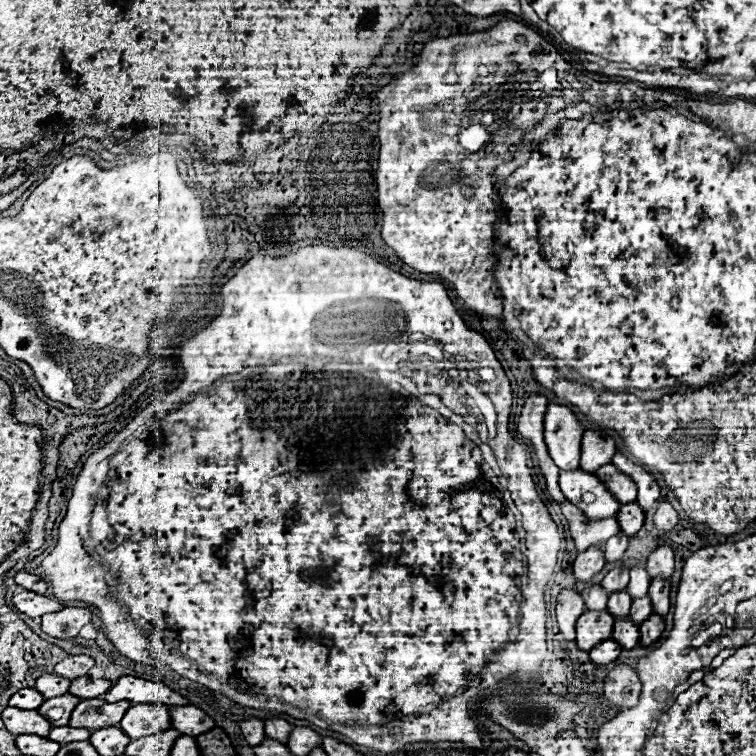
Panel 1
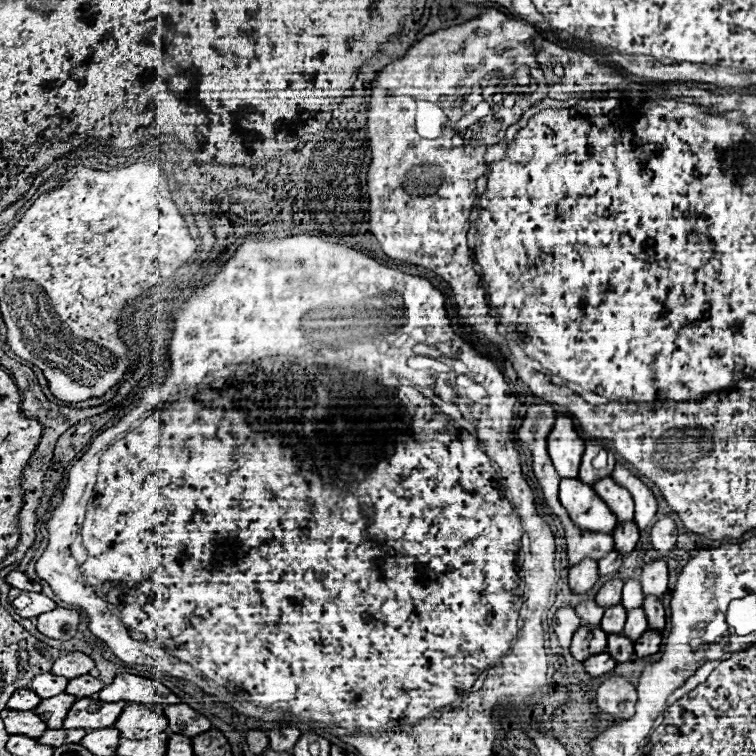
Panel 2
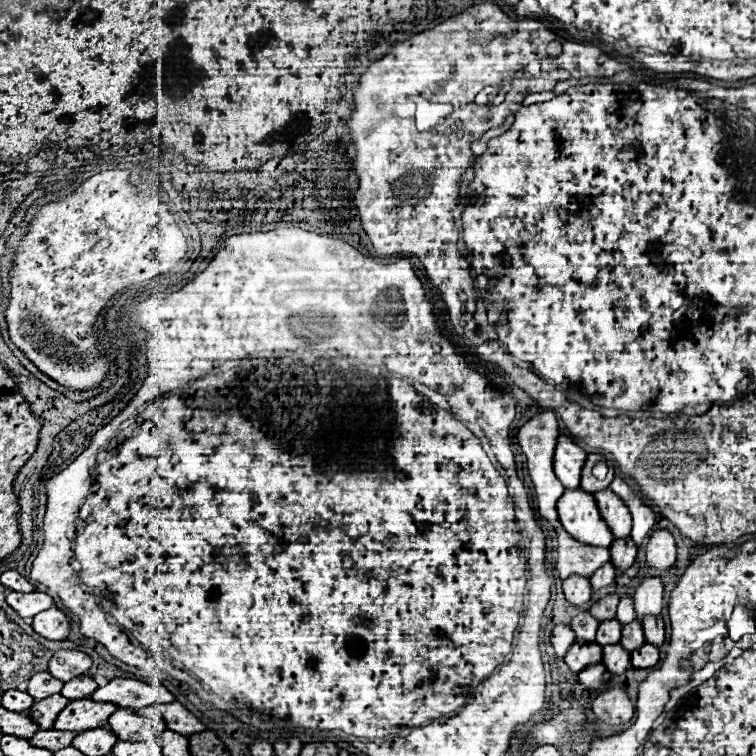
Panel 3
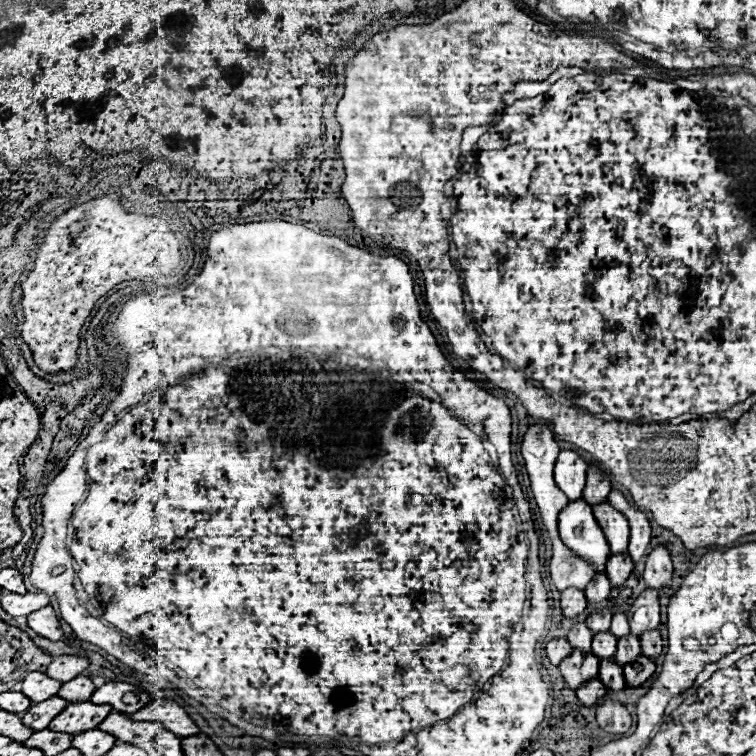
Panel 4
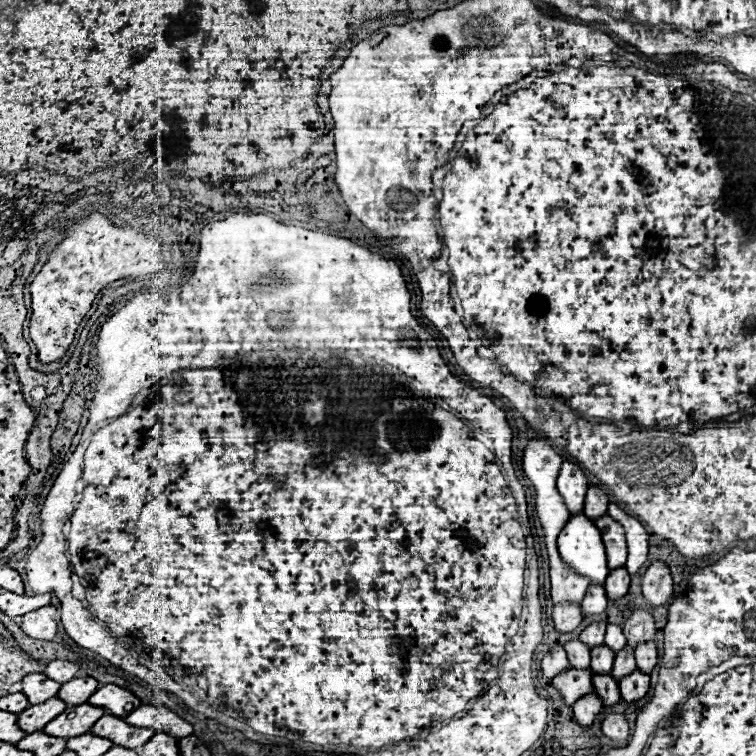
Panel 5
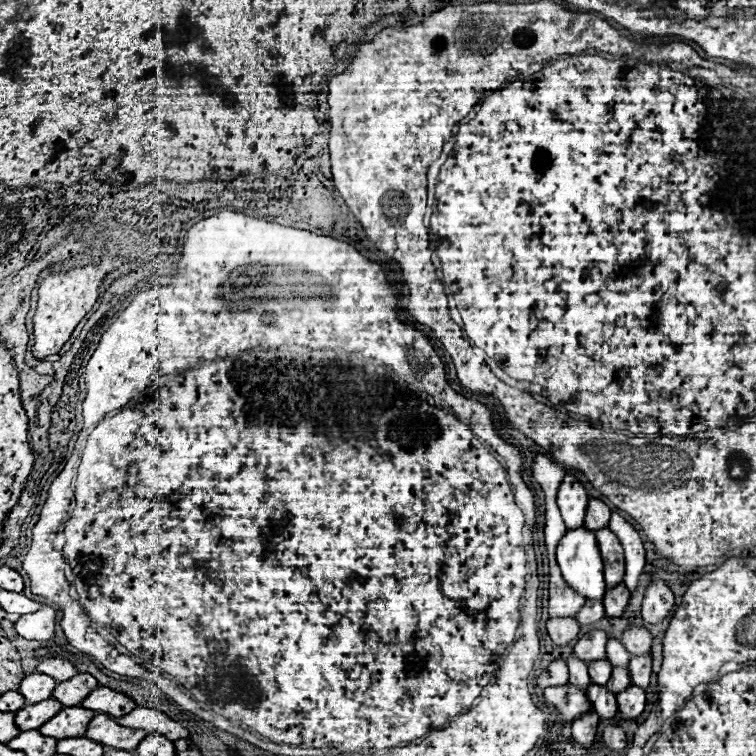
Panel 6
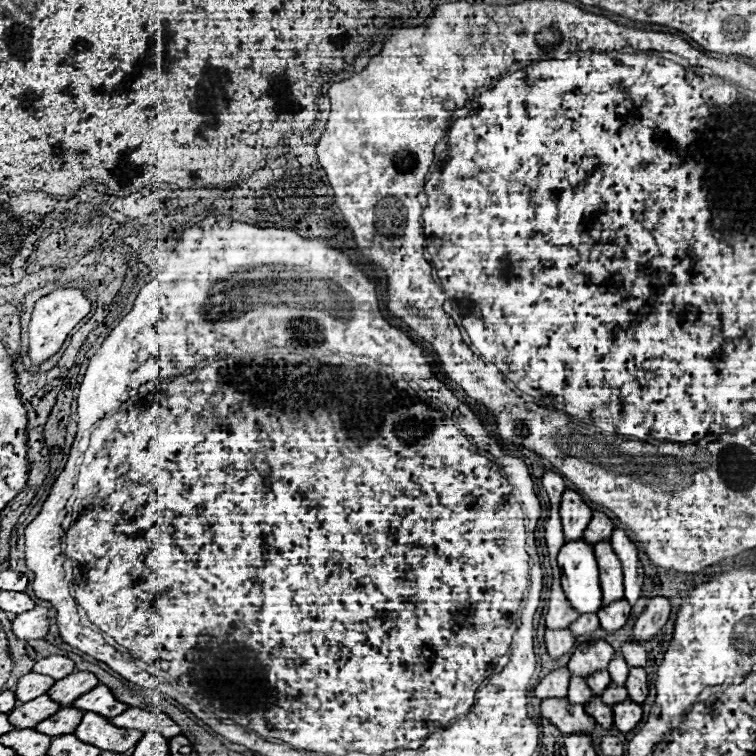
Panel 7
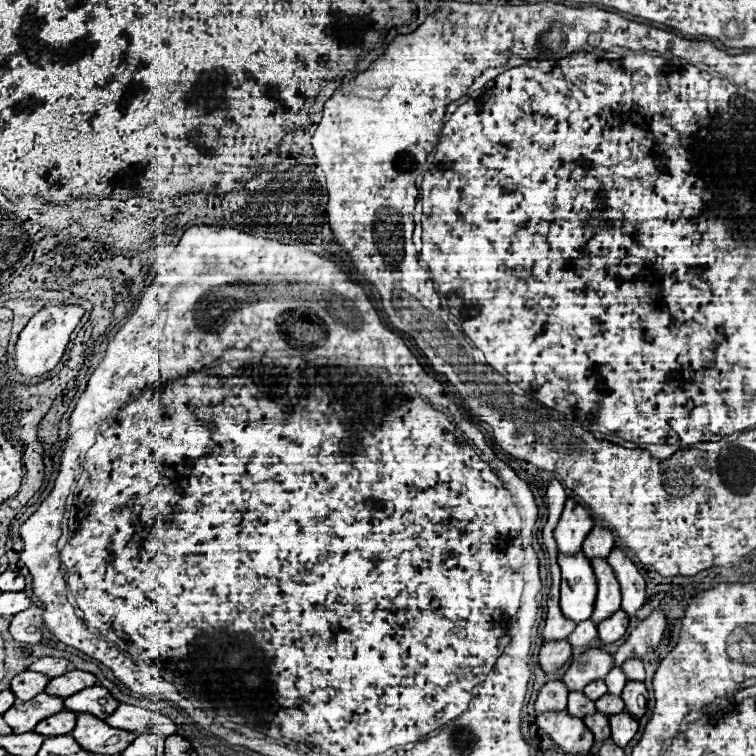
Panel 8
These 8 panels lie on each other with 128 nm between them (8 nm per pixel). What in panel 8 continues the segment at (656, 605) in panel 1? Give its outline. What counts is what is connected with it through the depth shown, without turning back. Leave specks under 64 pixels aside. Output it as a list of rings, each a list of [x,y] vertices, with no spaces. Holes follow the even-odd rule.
[[[628,682],[620,696],[622,696],[624,704],[626,704],[628,714],[632,714],[636,720],[644,716],[644,708],[646,708],[644,700],[648,698],[648,690],[646,690],[646,686],[642,682]]]

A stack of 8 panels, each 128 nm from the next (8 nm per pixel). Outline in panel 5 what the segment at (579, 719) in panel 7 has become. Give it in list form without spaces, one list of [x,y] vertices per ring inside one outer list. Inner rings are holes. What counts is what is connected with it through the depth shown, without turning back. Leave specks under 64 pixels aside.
[[[568,668],[566,672],[558,674],[552,680],[552,686],[560,692],[560,696],[564,698],[564,702],[568,706],[574,706],[576,700],[580,700],[582,696],[588,696],[588,694],[594,692],[594,688],[592,688],[592,672],[590,670]]]

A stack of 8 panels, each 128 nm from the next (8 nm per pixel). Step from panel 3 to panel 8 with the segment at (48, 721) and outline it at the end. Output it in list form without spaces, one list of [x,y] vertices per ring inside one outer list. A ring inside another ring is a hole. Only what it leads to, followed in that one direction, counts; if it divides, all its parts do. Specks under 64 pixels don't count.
[[[38,694],[32,700],[24,704],[14,704],[4,712],[4,722],[14,730],[14,732],[32,732],[36,724],[56,712],[64,710],[62,700],[56,700],[56,696],[48,694]]]

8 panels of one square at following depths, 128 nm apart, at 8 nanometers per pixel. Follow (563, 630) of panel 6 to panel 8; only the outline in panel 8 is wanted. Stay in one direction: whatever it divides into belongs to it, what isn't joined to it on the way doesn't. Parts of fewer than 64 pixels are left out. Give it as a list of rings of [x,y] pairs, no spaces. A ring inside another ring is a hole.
[[[556,640],[556,642],[546,642],[542,646],[538,662],[540,662],[540,668],[544,670],[544,674],[552,676],[558,668],[562,668],[570,660],[570,656],[572,656],[572,652],[570,652],[568,642]]]

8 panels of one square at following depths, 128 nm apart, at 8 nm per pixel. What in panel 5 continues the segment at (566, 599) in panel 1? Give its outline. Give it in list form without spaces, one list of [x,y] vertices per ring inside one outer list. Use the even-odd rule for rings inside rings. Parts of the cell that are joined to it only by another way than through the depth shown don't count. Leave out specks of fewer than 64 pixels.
[[[556,646],[552,652],[548,652],[544,658],[542,658],[542,674],[544,678],[552,680],[554,676],[558,676],[560,672],[568,670],[568,658],[566,658],[566,652],[562,646]]]

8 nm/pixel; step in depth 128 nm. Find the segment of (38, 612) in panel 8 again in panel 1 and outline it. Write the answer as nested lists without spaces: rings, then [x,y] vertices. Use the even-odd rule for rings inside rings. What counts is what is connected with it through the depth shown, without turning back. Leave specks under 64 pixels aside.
[[[62,608],[60,612],[42,616],[42,630],[60,640],[72,640],[80,628],[90,624],[92,612],[86,608]]]

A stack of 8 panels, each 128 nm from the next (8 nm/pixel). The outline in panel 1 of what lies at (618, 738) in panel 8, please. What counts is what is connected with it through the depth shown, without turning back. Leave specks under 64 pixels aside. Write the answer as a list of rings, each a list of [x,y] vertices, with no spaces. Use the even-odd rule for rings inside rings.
[[[652,614],[648,620],[644,620],[644,624],[640,624],[638,630],[640,630],[640,644],[650,646],[664,632],[664,618],[660,618],[658,614]]]

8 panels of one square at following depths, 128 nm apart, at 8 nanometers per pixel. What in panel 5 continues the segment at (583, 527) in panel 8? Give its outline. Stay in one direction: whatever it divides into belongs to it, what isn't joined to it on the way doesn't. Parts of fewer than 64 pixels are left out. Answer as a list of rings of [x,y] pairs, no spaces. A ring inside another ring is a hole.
[[[564,462],[558,476],[558,492],[564,498],[564,504],[570,514],[578,514],[584,508],[584,496],[588,490],[588,480],[578,464]]]

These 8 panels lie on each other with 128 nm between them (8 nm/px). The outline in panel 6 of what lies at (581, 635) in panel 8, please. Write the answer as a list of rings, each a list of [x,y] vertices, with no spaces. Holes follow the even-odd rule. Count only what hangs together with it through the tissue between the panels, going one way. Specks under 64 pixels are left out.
[[[588,600],[584,604],[584,608],[576,614],[576,620],[580,626],[586,626],[586,624],[594,624],[598,620],[604,618],[604,608],[602,608],[602,602],[592,602]]]

